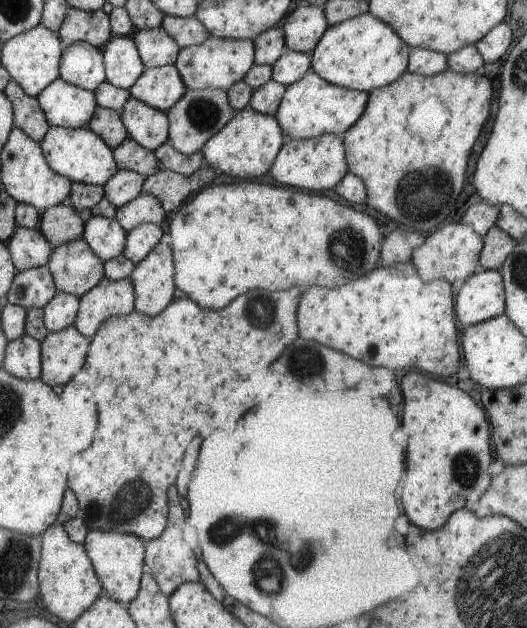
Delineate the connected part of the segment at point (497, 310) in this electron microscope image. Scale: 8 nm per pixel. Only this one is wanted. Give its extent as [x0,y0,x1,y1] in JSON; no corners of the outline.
[456,269,505,327]

